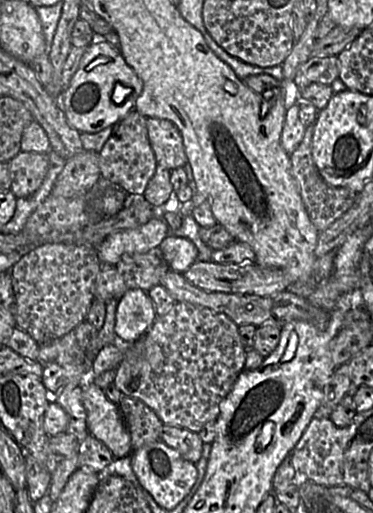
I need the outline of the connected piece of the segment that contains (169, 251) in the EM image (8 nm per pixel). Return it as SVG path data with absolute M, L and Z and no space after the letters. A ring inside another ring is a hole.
M167 236L160 244L160 253L173 272L184 274L197 260L198 249L186 238Z

